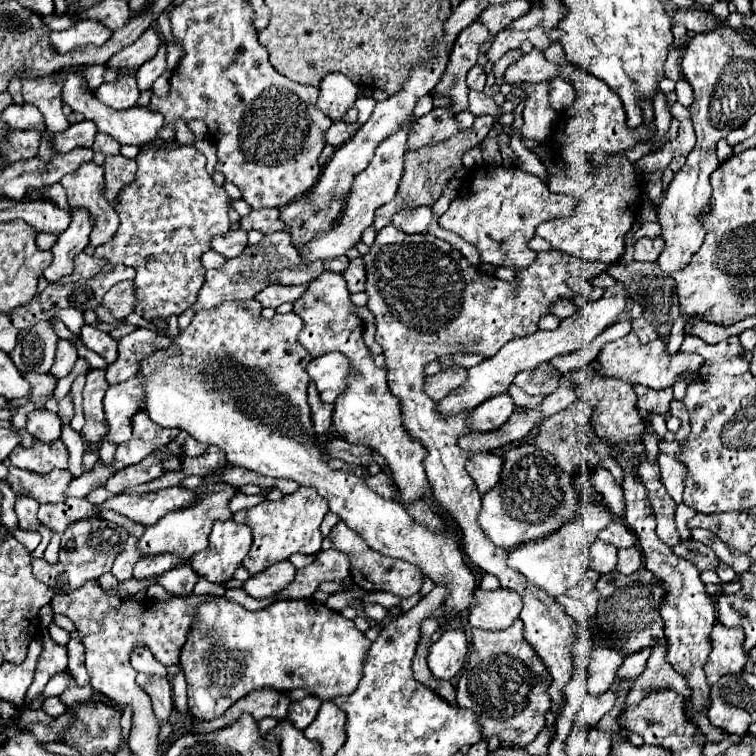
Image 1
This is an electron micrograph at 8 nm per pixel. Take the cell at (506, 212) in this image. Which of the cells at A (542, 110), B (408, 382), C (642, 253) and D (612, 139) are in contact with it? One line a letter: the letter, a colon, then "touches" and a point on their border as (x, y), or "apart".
A: apart
B: touches (529, 265)
C: apart
D: touches (557, 217)

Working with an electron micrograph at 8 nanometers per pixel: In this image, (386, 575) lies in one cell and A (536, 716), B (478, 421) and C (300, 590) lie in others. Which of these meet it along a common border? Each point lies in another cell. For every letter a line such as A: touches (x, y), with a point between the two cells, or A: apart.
A: apart
B: apart
C: touches (346, 557)

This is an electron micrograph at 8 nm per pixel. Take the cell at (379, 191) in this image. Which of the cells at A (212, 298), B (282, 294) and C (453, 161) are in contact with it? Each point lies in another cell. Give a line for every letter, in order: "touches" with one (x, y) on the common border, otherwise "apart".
A: touches (304, 260)
B: apart
C: touches (396, 190)

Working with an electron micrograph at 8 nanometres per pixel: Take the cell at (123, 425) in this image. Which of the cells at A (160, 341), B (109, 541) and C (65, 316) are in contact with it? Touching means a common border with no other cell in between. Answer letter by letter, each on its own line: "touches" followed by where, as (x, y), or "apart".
A: touches (125, 379)
B: apart
C: apart

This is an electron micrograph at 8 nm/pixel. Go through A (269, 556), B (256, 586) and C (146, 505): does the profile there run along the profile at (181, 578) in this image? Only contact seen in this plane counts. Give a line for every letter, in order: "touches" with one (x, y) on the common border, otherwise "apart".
A: apart
B: apart
C: apart

